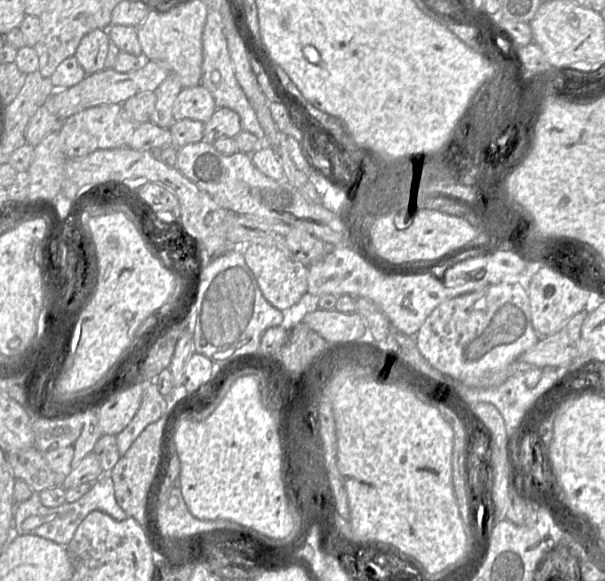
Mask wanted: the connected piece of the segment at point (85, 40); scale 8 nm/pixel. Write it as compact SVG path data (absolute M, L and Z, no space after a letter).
M107 29L92 30L81 39L74 57L86 74L96 73L105 69L109 42L110 38Z

